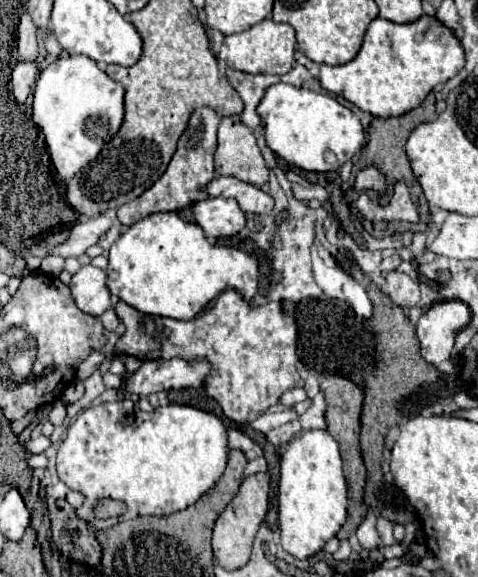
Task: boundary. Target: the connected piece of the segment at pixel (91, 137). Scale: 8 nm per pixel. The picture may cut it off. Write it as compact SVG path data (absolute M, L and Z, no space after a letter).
M63 54L41 72L35 86L33 122L43 130L51 162L65 184L95 160L101 148L119 132L125 108L123 94L123 84L111 80L89 56Z

